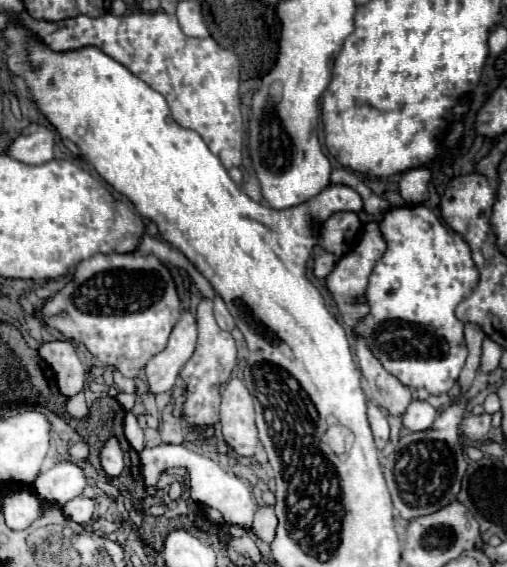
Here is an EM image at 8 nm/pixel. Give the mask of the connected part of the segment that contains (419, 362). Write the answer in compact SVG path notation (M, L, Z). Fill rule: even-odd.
M423 205L391 209L381 223L381 231L387 241L387 251L375 263L369 277L365 295L371 305L371 313L357 325L357 331L367 339L369 349L381 365L403 385L415 389L425 387L431 395L443 395L457 383L467 359L463 323L457 321L455 307L471 293L479 279L479 271L463 237L455 231L447 231L435 213Z

